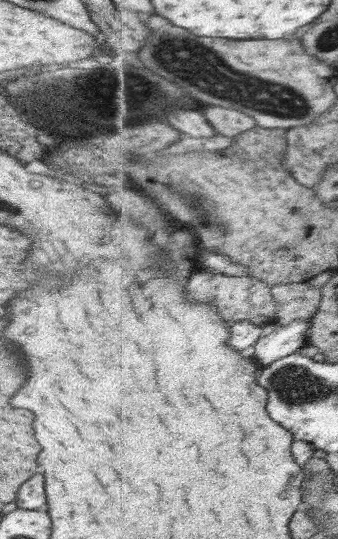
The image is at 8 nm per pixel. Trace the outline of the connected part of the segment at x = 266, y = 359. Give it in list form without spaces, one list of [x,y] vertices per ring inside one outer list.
[[[298,320],[294,323],[288,325],[277,326],[271,334],[261,337],[261,340],[258,341],[256,345],[256,355],[258,362],[262,367],[268,367],[285,357],[294,355],[296,352],[299,352],[304,346],[309,344],[309,331],[311,326],[311,320],[302,321]]]

